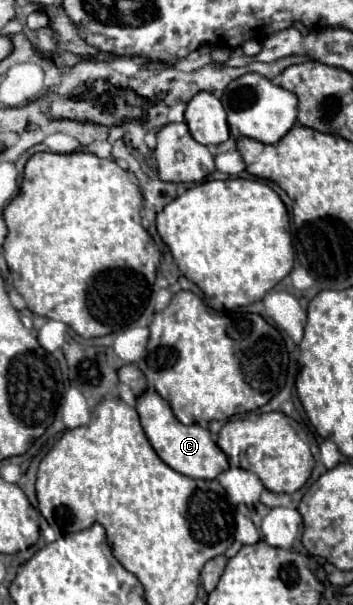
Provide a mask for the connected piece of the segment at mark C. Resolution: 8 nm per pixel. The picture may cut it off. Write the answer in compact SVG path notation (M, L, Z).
M148 389L144 395L138 397L136 409L140 413L140 421L142 421L144 433L148 435L154 451L174 471L178 471L178 473L182 473L186 477L192 477L192 479L212 481L212 479L216 479L220 473L224 473L230 467L228 457L212 441L210 431L204 429L204 427L200 427L200 425L182 425L174 417L170 405L154 389Z

